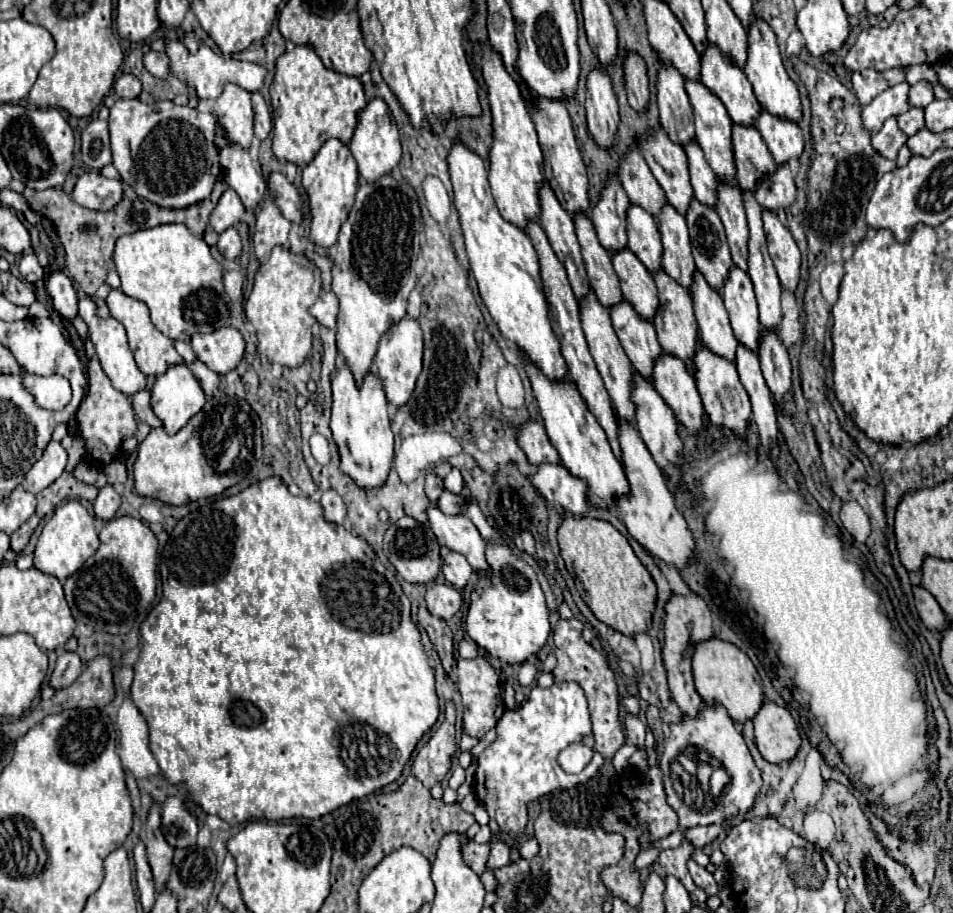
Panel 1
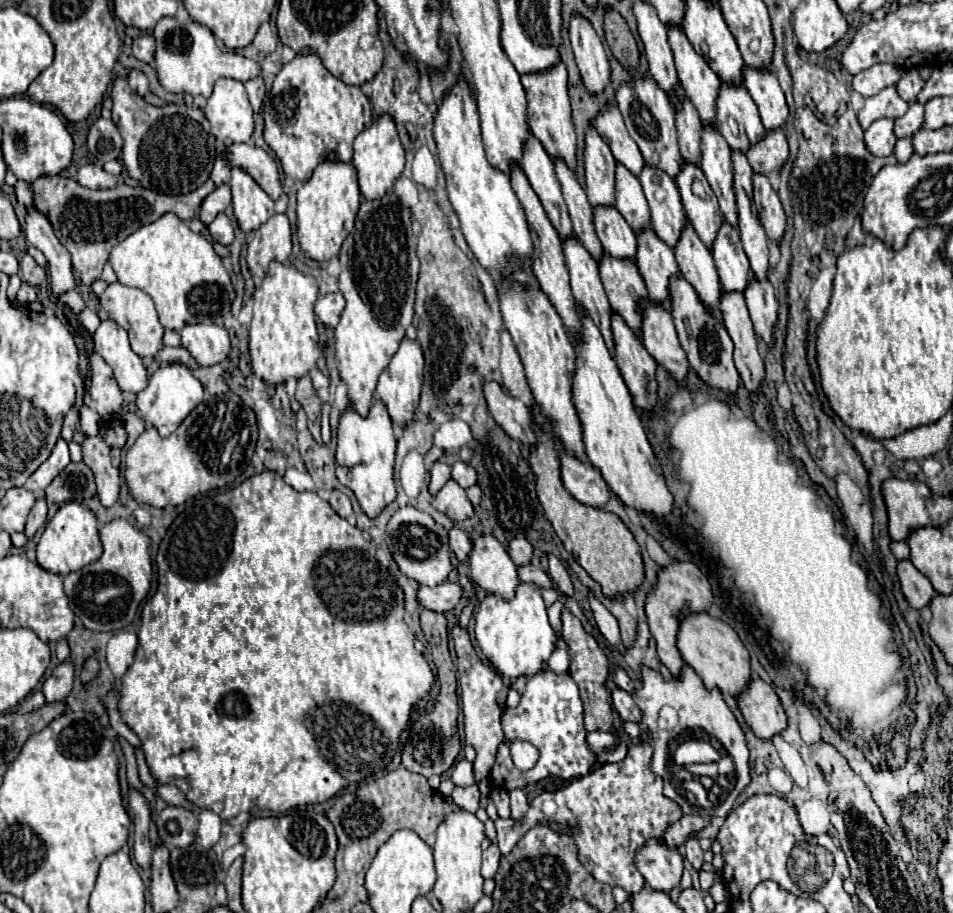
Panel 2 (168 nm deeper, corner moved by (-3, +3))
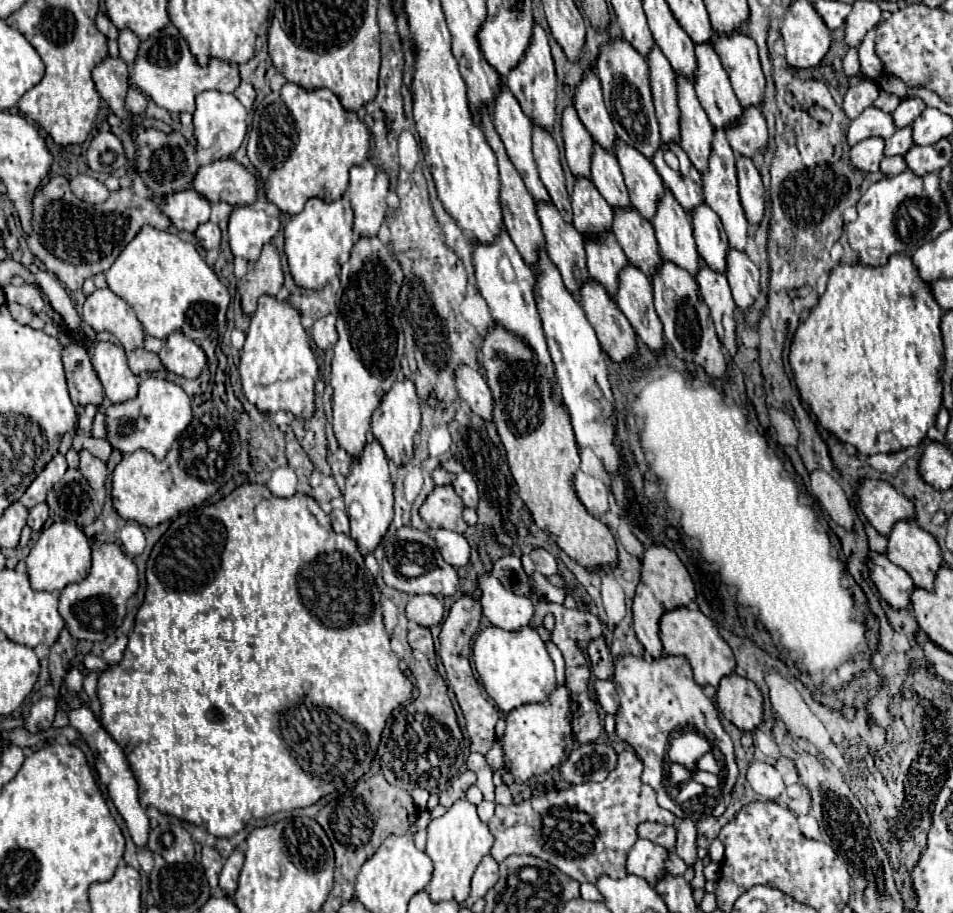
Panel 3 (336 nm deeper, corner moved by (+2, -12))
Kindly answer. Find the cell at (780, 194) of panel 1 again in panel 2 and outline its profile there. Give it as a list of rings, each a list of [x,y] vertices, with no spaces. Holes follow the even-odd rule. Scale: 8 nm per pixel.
[[[781,128],[767,130],[765,138],[757,144],[751,144],[751,148],[747,150],[749,164],[753,166],[755,172],[763,174],[767,174],[769,170],[779,170],[781,164],[787,160],[787,156],[789,156],[789,146]]]

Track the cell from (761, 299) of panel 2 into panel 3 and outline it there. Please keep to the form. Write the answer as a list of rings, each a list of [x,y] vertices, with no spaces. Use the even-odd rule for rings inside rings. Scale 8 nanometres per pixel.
[[[728,251],[728,271],[726,271],[732,295],[736,305],[746,311],[754,305],[754,301],[760,295],[760,271],[758,267],[748,259],[746,253]]]

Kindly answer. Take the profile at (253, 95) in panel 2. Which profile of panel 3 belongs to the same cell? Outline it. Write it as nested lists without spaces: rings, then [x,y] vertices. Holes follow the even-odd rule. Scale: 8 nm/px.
[[[240,83],[238,85],[238,89],[234,91],[234,95],[236,95],[236,99],[246,107],[246,109],[252,109],[252,103],[254,103],[254,99],[256,99],[256,93],[254,93],[254,87],[250,85],[250,83]]]

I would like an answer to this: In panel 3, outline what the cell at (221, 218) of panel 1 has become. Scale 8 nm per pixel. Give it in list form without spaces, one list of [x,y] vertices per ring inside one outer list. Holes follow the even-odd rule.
[[[190,189],[190,191],[182,191],[178,195],[170,195],[170,199],[162,199],[162,203],[158,203],[158,207],[162,207],[162,211],[166,211],[172,225],[176,225],[182,231],[194,233],[198,229],[198,225],[202,225],[210,219],[212,203],[206,197],[202,197],[198,191]]]

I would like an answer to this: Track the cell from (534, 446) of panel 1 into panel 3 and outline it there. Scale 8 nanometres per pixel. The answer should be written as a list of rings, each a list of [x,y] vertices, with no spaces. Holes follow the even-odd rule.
[[[466,365],[458,367],[456,389],[458,389],[460,397],[468,403],[468,407],[472,409],[474,415],[482,417],[484,421],[492,421],[492,411],[494,411],[492,391],[478,371],[474,371]]]

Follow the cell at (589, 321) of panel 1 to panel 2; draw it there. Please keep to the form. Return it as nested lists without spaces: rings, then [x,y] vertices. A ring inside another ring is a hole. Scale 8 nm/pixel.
[[[577,236],[565,238],[563,240],[563,254],[565,254],[565,264],[571,276],[571,290],[577,304],[585,308],[585,312],[593,318],[597,328],[601,330],[607,348],[613,352],[613,338],[611,338],[611,304],[607,300],[607,294],[603,290],[597,262],[593,256],[579,244]]]

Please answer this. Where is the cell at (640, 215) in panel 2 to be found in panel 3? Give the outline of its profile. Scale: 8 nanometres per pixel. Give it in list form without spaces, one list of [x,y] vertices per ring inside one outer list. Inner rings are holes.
[[[594,143],[592,157],[592,183],[598,193],[608,201],[610,207],[626,209],[630,207],[630,197],[622,179],[622,171],[618,167],[618,159]]]

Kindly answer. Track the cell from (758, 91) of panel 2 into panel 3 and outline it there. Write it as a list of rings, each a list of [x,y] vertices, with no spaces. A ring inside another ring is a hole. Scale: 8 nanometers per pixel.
[[[732,33],[730,37],[716,35],[714,49],[720,55],[732,89],[742,107],[760,107],[764,103],[766,79],[758,59],[758,47],[746,33]]]

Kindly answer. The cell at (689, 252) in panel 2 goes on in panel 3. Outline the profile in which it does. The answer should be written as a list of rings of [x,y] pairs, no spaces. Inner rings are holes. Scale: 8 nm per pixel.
[[[668,189],[658,205],[652,225],[656,229],[662,259],[686,269],[692,277],[696,277],[700,271],[700,255],[692,235],[692,217],[680,207]]]

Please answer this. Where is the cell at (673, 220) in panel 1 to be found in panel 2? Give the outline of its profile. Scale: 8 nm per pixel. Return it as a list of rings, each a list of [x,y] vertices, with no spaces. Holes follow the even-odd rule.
[[[645,164],[639,174],[639,182],[649,202],[653,230],[665,244],[673,248],[685,226],[685,212],[679,188],[675,188],[675,180],[669,178],[663,170]]]

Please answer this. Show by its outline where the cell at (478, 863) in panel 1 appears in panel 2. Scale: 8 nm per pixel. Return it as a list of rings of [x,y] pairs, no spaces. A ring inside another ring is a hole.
[[[491,842],[485,850],[483,850],[483,866],[481,866],[481,876],[483,878],[493,878],[497,868],[499,868],[499,858],[501,858],[501,852],[497,848],[495,842]]]

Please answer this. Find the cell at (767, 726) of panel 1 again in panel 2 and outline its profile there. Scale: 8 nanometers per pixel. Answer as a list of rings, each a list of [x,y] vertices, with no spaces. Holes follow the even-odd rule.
[[[751,678],[747,688],[737,696],[739,710],[755,736],[771,740],[787,728],[785,710],[771,684],[761,678]]]

